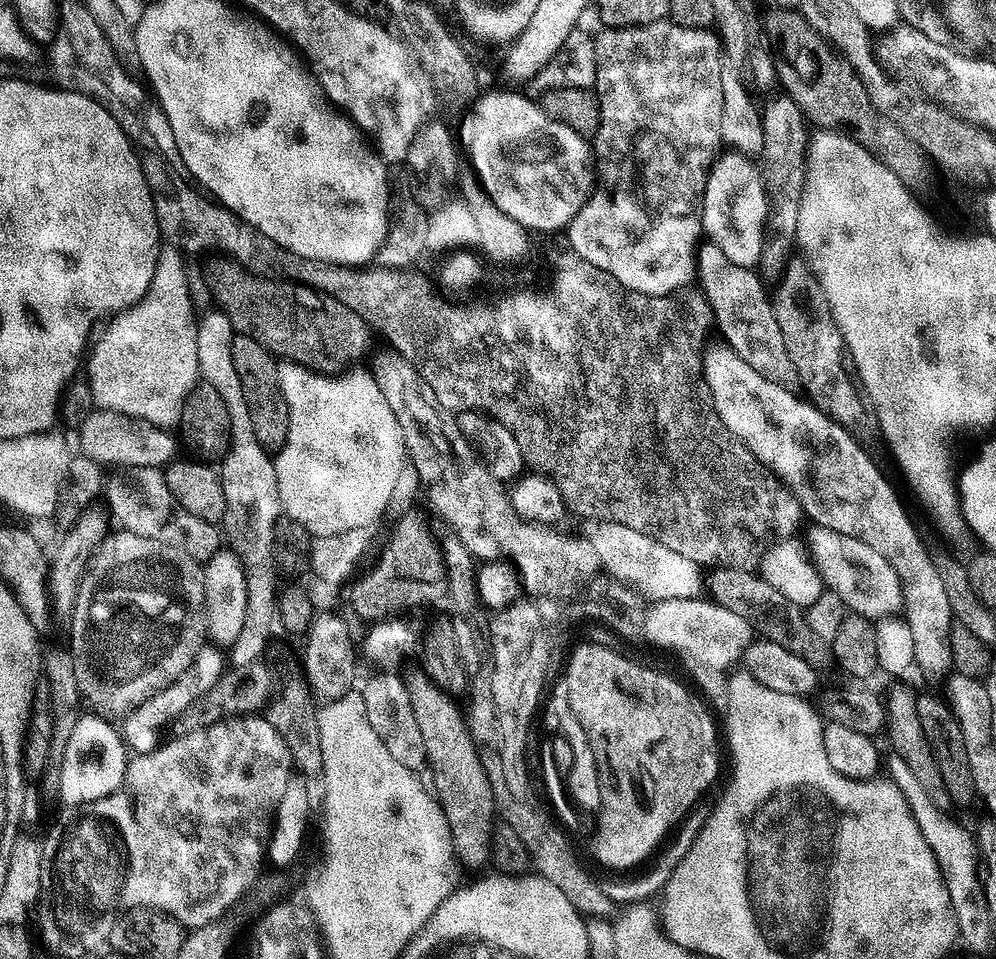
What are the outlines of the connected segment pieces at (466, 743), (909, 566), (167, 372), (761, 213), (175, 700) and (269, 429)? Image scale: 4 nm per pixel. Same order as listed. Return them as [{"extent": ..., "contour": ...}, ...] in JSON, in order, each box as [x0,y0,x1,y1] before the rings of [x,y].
[{"extent":[403,670,494,865],"contour":[[[421,670],[403,673],[404,685],[410,694],[410,706],[414,706],[414,719],[426,745],[427,771],[432,771],[434,795],[440,802],[442,814],[450,826],[452,845],[461,865],[485,864],[490,860],[488,844],[492,841],[494,801],[492,787],[486,770],[478,758],[478,750],[470,738],[465,713],[455,704],[451,695],[439,688]]]},{"extent":[702,343,954,677],"contour":[[[709,343],[702,355],[704,381],[708,393],[712,395],[714,410],[726,430],[730,430],[734,438],[741,440],[754,454],[754,458],[758,458],[758,462],[766,465],[791,490],[800,503],[803,515],[809,516],[809,521],[822,524],[830,530],[838,530],[838,534],[850,534],[850,538],[858,538],[858,542],[866,542],[866,546],[878,550],[878,554],[882,554],[882,558],[886,558],[886,562],[894,566],[894,574],[898,574],[900,593],[904,599],[902,617],[909,624],[911,640],[914,641],[915,667],[920,667],[928,676],[947,677],[952,666],[950,630],[954,621],[950,601],[946,599],[946,590],[942,587],[942,578],[939,577],[938,570],[934,570],[929,547],[925,547],[920,541],[903,504],[892,489],[891,482],[868,457],[863,449],[865,447],[811,402],[799,395],[796,397],[791,387],[770,382],[770,378],[762,378],[762,374],[758,374],[754,366],[742,362],[742,358],[738,358],[736,351],[728,344]]]},{"extent":[90,243,213,430],"contour":[[[165,243],[158,254],[158,266],[146,294],[137,304],[109,319],[108,329],[90,348],[90,352],[100,356],[100,372],[108,376],[109,394],[120,396],[118,410],[165,430],[179,425],[182,402],[186,402],[186,394],[190,394],[200,380],[196,337],[198,313],[192,309],[192,300],[201,310],[213,303],[207,280],[199,271],[188,276],[183,259],[179,248]]]},{"extent":[702,154,767,269],"contour":[[[726,154],[721,155],[708,171],[708,181],[702,205],[702,232],[705,237],[734,266],[753,269],[759,263],[763,244],[764,225],[767,223],[767,204],[764,183],[760,181],[761,169],[747,159]]]},{"extent":[122,646,226,753],"contour":[[[206,646],[202,650],[198,650],[194,662],[190,662],[190,666],[186,670],[186,674],[182,674],[182,678],[170,682],[170,686],[166,686],[166,690],[158,690],[158,694],[154,694],[154,698],[146,698],[146,702],[142,702],[142,706],[138,706],[132,713],[124,717],[122,735],[125,745],[133,753],[153,752],[158,747],[160,730],[167,729],[172,721],[182,714],[182,710],[186,710],[186,706],[190,706],[190,702],[194,702],[194,698],[200,698],[202,694],[206,694],[206,690],[210,690],[210,686],[214,686],[214,682],[226,671],[226,656],[225,653],[223,656],[220,652],[223,651],[216,646]]]},{"extent":[230,335,290,454],"contour":[[[233,335],[230,342],[230,354],[234,358],[234,370],[238,373],[238,382],[242,382],[242,398],[246,398],[246,410],[250,410],[251,432],[269,454],[275,454],[288,441],[290,414],[288,403],[282,394],[280,385],[280,364],[277,357],[267,352],[254,338]]]}]

